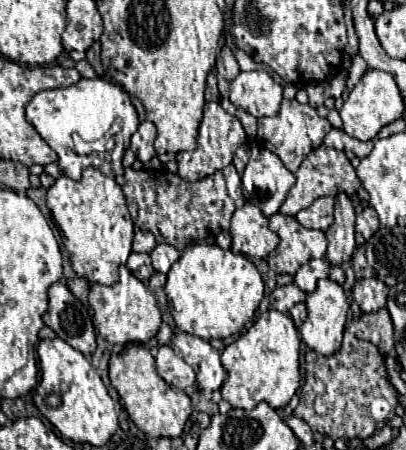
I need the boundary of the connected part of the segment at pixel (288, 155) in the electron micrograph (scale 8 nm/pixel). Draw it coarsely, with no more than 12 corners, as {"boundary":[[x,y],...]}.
{"boundary":[[283,100],[257,120],[257,140],[295,174],[333,126]]}

